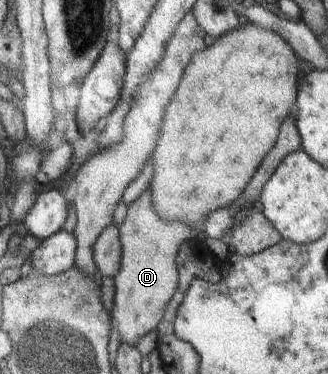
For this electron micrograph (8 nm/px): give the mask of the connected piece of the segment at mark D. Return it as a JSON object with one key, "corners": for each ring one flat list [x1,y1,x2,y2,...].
{"corners":[[149,187,142,197,130,205,128,220,121,225,124,259,121,271,115,278,117,293,112,317,120,331,122,344,133,347,144,335,158,331,163,323,170,303,181,286,181,269,177,263,179,252,187,240,199,238,186,225,162,220,155,211,152,195]]}

